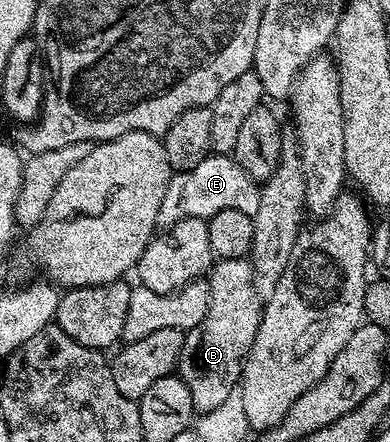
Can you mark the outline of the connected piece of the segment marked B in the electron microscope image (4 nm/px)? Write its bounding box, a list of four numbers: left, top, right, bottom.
[176,257,264,414]

